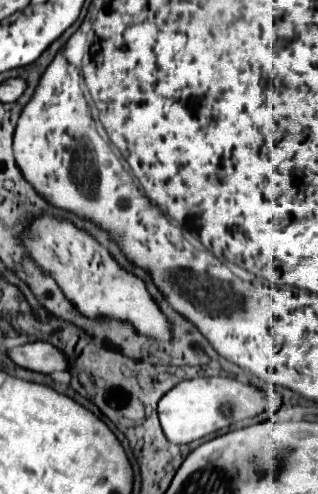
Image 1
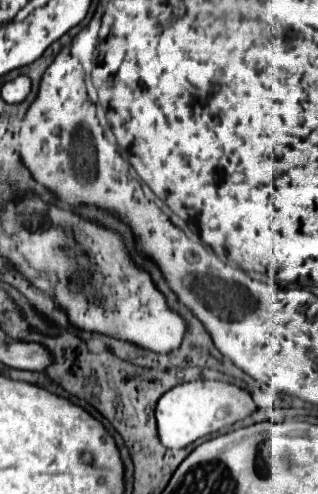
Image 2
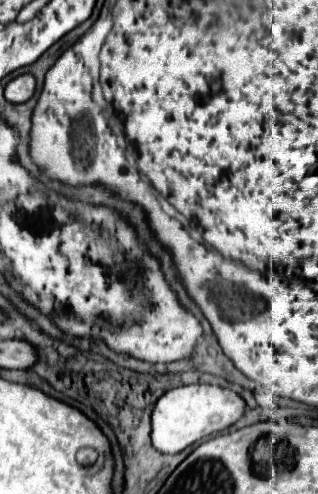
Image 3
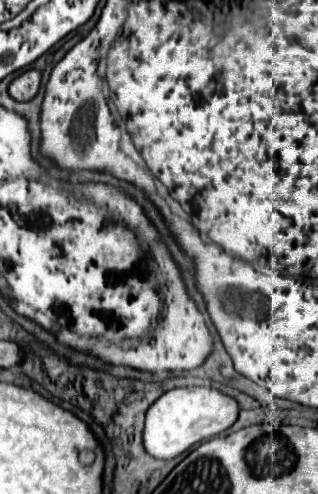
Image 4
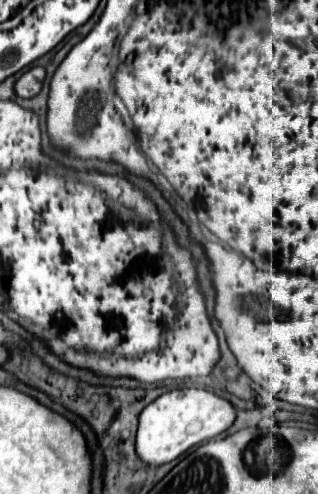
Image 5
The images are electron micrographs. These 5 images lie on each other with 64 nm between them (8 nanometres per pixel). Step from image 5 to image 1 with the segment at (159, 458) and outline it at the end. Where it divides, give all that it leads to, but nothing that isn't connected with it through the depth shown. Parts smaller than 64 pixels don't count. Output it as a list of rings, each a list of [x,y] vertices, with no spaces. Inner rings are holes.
[[[212,376],[212,378],[182,380],[178,386],[174,386],[170,392],[164,394],[164,398],[158,404],[158,416],[164,434],[170,442],[188,444],[192,440],[218,432],[220,428],[226,428],[236,420],[254,418],[268,408],[280,408],[280,406],[282,406],[282,396],[278,392],[268,394],[252,384],[244,384],[234,378]]]

